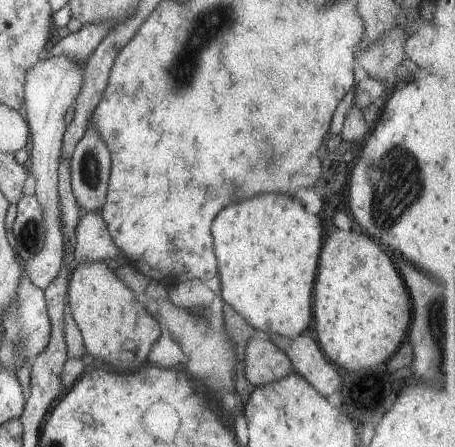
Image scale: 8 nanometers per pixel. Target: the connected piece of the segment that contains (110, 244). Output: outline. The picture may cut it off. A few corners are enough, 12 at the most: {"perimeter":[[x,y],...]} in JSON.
{"perimeter":[[100,213],[75,226],[75,264],[126,262]]}

